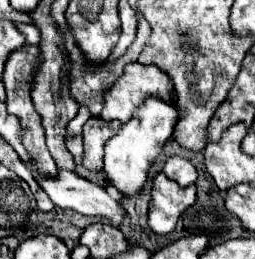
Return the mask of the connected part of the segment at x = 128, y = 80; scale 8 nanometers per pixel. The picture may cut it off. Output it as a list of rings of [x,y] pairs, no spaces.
[[[139,62],[127,64],[125,74],[105,92],[105,108],[101,118],[107,122],[127,122],[133,118],[133,112],[145,104],[147,98],[159,96],[171,104],[171,94],[173,82],[163,70],[155,66],[143,66]]]

